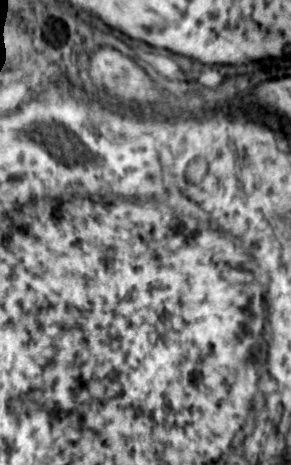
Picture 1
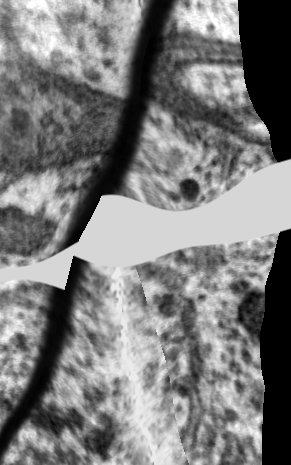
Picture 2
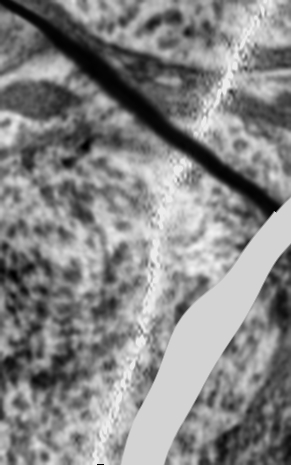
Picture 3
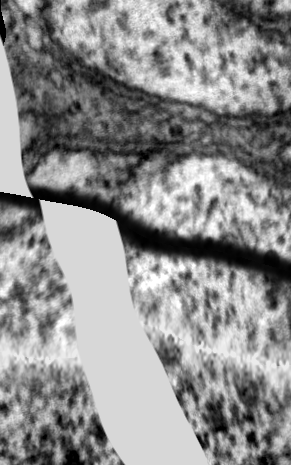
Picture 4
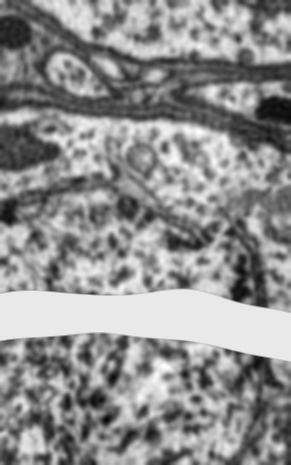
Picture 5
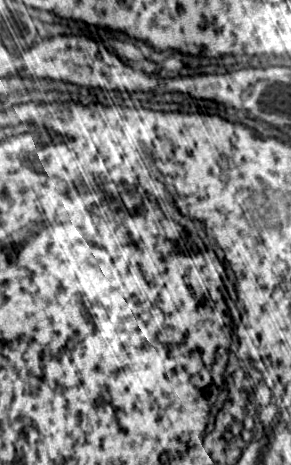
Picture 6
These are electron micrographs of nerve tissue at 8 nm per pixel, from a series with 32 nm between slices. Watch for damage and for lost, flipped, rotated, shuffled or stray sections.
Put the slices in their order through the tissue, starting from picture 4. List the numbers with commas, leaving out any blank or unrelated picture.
4, 2, 3, 1, 5, 6

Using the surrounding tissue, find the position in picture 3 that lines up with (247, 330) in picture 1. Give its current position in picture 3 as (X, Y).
(274, 281)

